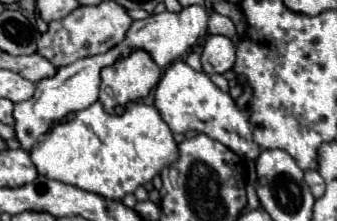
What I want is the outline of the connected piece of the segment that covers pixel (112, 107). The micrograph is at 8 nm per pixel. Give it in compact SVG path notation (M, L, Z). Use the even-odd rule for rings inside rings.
M143 49L131 51L113 65L101 69L99 101L109 113L121 113L125 103L145 97L159 79L161 67L157 67L153 57Z

